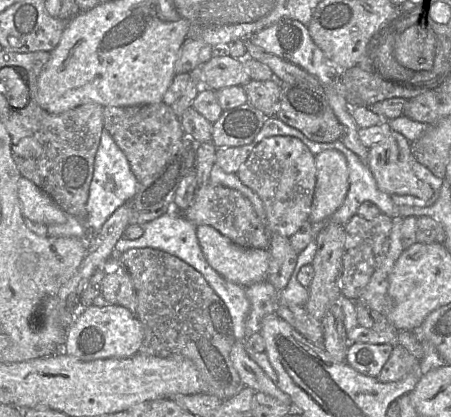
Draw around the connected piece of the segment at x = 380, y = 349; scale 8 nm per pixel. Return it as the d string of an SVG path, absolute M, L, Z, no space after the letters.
M350 343L346 362L359 373L377 377L393 350L392 344Z

